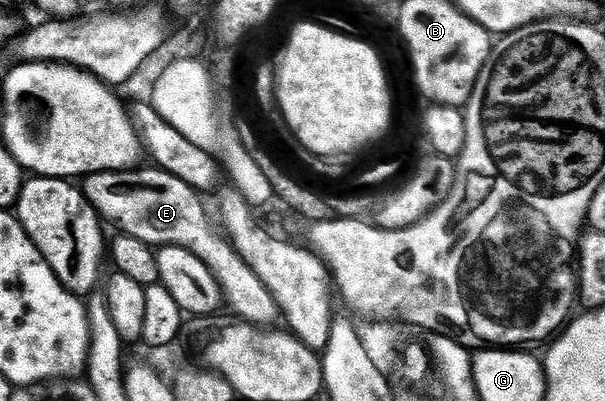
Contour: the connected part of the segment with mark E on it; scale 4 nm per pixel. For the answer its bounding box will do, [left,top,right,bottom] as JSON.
[81,169,281,325]

